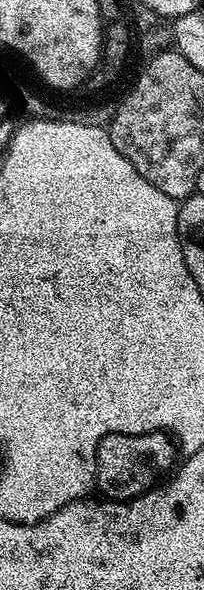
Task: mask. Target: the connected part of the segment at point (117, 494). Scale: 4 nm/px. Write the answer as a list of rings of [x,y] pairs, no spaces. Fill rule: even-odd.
[[[111,433],[98,443],[95,488],[113,501],[131,501],[153,488],[177,464],[176,457],[178,461],[176,442],[167,433]]]

